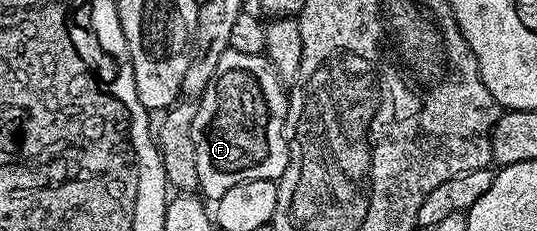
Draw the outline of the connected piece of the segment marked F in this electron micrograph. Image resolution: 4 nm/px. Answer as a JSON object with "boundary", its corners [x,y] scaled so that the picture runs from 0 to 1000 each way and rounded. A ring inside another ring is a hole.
{"boundary":[[[425,208],[413,238],[413,255],[406,255],[406,290],[399,290],[399,325],[391,359],[365,437],[365,494],[358,554],[369,654],[369,818],[382,857],[410,857],[428,814],[443,797],[466,792],[467,779],[520,788],[536,701],[536,576],[533,571],[536,424],[531,355],[508,307],[497,247],[451,238],[451,221]]]}

